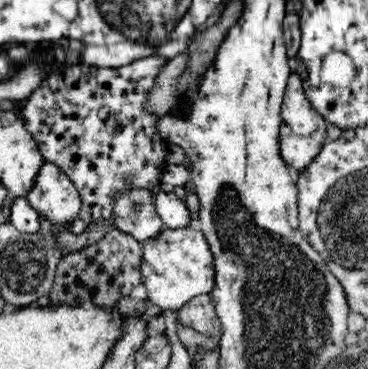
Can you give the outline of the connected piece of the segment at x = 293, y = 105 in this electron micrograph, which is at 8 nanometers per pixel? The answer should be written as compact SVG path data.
M297 72L290 73L281 106L281 125L279 126L280 152L292 174L299 175L304 168L318 156L326 140L327 120L311 105L303 89L302 79Z

